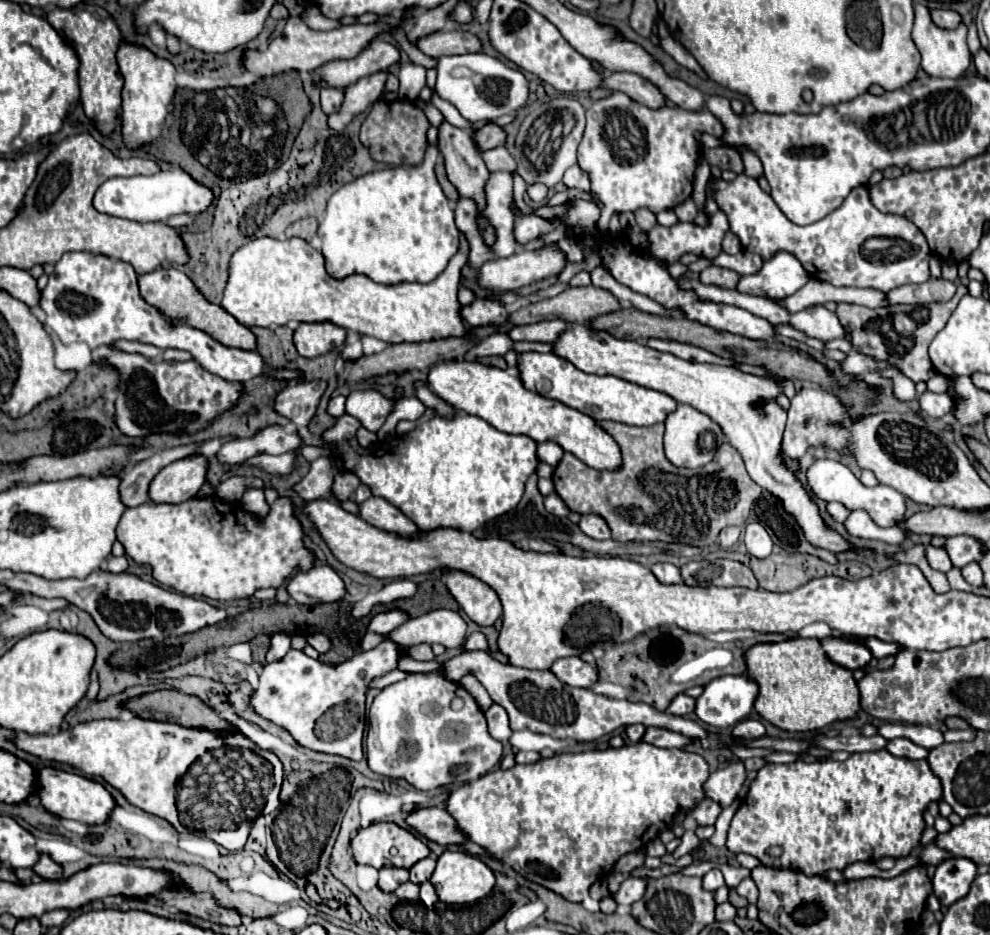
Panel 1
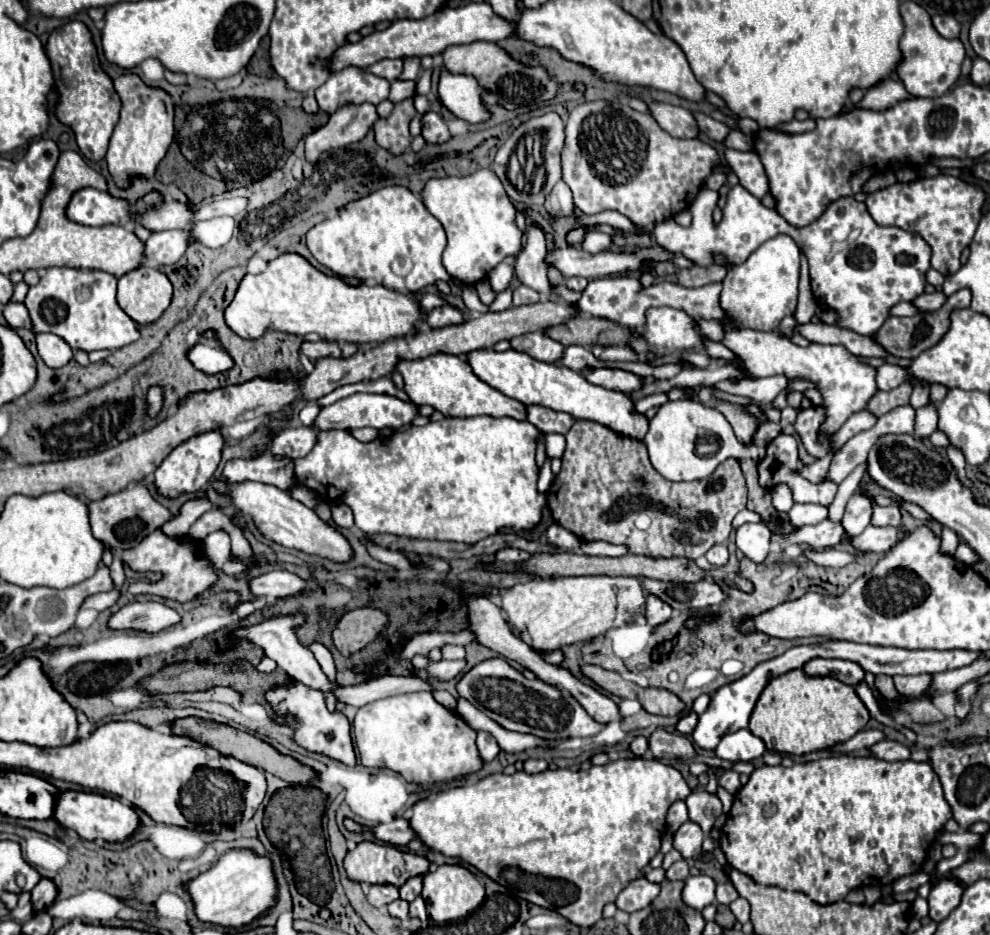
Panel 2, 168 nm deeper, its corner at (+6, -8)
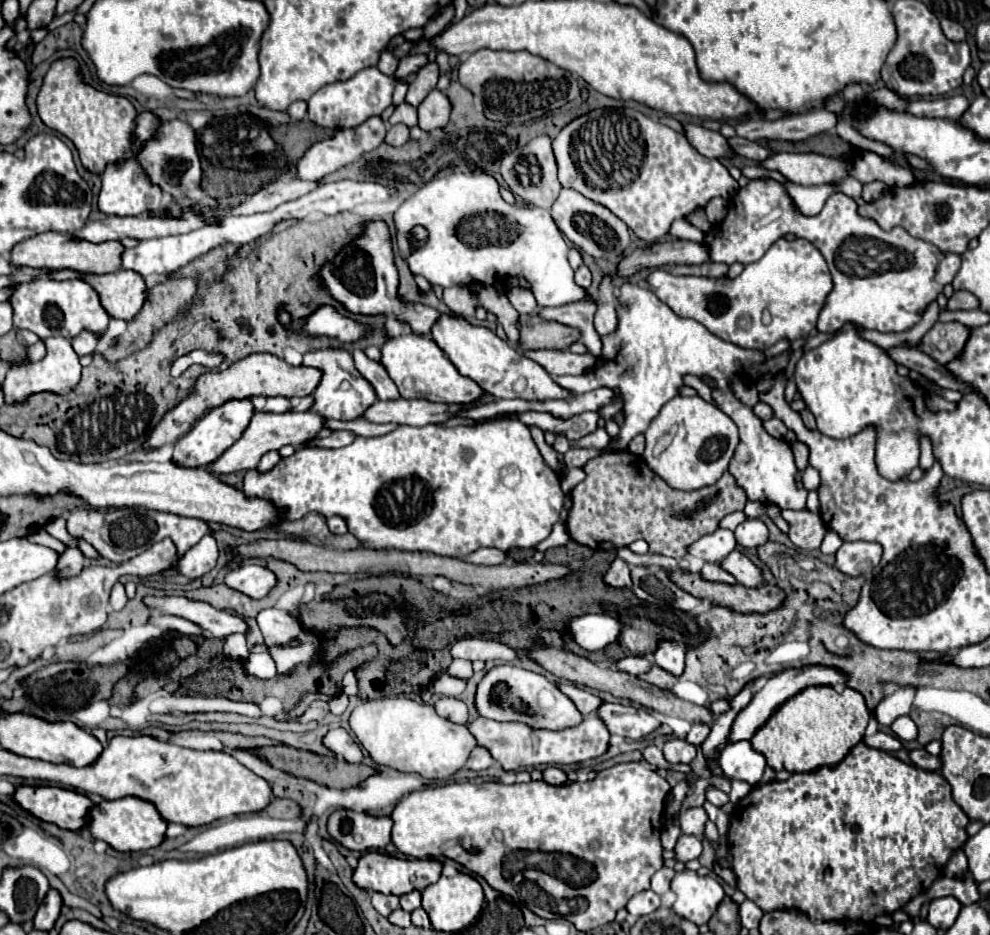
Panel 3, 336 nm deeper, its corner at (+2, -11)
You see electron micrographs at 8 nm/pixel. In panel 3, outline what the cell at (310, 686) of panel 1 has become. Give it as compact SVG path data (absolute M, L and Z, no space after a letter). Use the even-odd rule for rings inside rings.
M330 729L328 735L324 737L324 745L332 749L336 755L342 755L350 763L362 761L362 749L344 729Z

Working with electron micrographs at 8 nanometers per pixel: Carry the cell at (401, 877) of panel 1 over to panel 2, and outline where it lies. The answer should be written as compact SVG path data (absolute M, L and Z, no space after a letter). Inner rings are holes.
M372 884L368 892L368 902L376 908L382 908L398 898L398 888L392 884Z

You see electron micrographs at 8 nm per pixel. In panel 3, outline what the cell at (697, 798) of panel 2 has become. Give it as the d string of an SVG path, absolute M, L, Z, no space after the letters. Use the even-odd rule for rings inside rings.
M694 807L688 809L680 815L680 827L684 835L696 835L702 837L704 835L704 823L708 821L708 815L702 807Z

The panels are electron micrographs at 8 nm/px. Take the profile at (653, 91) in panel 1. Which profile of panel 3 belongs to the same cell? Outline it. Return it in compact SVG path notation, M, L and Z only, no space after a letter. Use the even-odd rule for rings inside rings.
M686 125L686 137L688 141L704 155L704 157L712 157L712 159L730 159L732 149L728 147L728 141L714 131L702 129L698 125Z

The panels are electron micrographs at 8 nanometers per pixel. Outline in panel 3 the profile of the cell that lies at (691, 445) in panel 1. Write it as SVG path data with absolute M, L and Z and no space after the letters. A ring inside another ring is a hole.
M698 395L674 397L672 401L668 401L660 409L658 417L650 423L644 437L646 437L646 449L644 449L642 459L660 479L664 479L670 487L682 489L682 491L694 491L694 489L716 483L722 477L724 467L728 467L738 447L738 429L734 421L726 413L722 413L716 405L700 399ZM670 427L676 427L672 445L666 449L662 457L658 459L652 457L652 447L656 439Z

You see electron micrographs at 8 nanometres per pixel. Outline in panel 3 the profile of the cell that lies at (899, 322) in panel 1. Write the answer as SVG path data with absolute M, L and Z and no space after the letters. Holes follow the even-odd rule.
M950 321L950 323L936 323L922 339L920 351L928 353L938 363L950 363L958 359L964 351L964 345L970 337L970 327Z

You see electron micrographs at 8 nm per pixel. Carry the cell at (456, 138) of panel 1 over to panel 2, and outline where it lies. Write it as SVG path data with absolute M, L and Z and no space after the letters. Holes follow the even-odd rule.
M428 112L422 116L422 136L430 144L444 144L452 138L444 118L438 112Z

